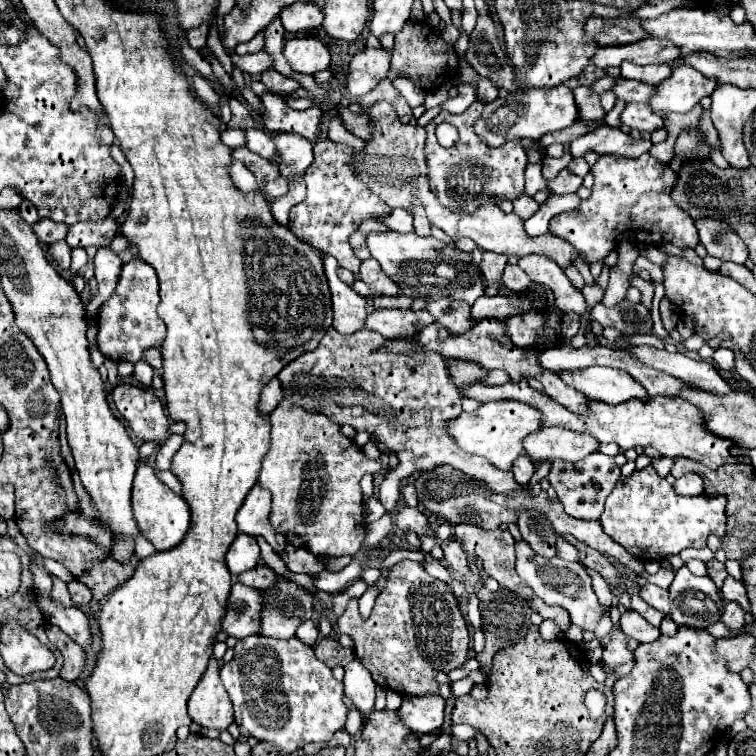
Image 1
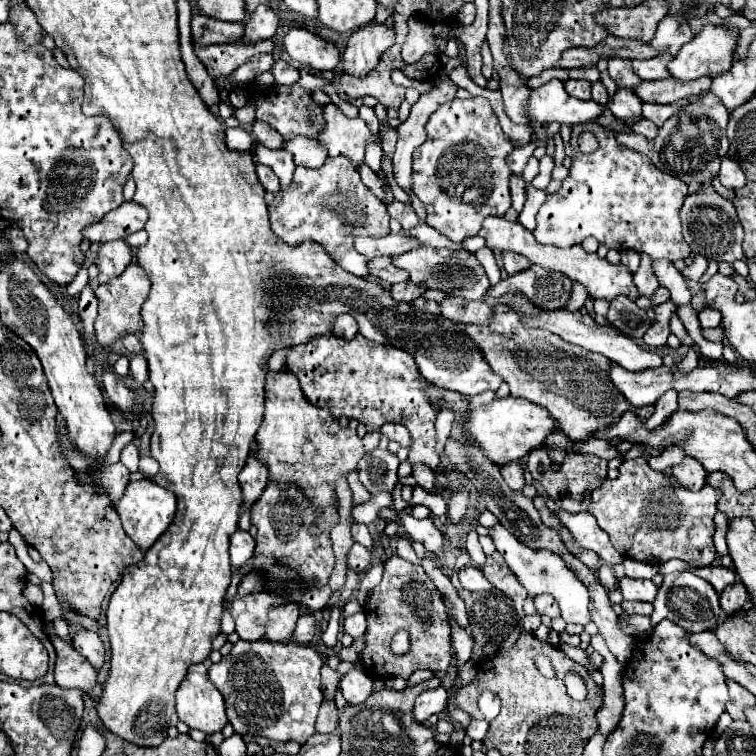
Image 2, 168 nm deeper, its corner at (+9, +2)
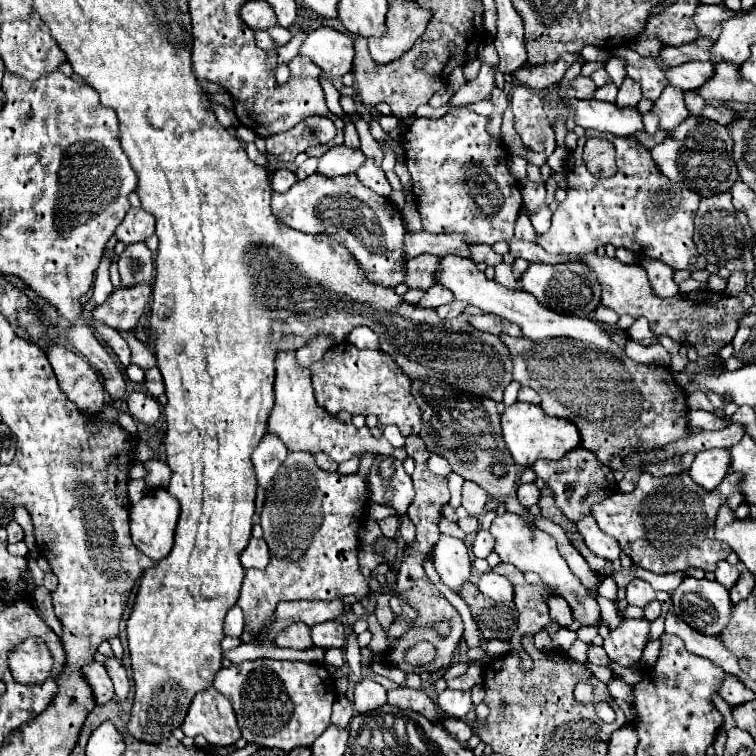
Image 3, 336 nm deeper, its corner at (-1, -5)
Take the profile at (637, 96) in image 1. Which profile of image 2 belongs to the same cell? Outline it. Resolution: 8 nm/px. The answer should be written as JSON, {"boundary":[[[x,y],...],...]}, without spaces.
{"boundary":[[[674,78],[666,80],[654,80],[654,82],[642,82],[634,92],[644,102],[658,102],[658,104],[670,104],[682,98],[690,98],[696,94],[706,94],[710,90],[712,78],[698,78],[692,82],[680,82]]]}

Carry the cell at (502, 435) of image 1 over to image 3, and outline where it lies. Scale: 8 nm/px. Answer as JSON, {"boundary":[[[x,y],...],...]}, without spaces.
{"boundary":[[[514,403],[506,407],[502,413],[502,437],[512,453],[516,465],[530,467],[536,459],[560,459],[564,453],[580,445],[580,435],[574,423],[560,417],[548,417],[538,405],[530,403]]]}

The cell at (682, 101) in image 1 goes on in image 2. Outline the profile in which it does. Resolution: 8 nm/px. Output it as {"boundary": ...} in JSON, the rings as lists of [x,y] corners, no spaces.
{"boundary":[[[708,24],[702,28],[702,32],[692,42],[682,46],[678,56],[668,64],[668,70],[674,78],[678,78],[682,82],[690,82],[700,76],[718,76],[718,74],[730,70],[730,66],[734,62],[736,44],[738,44],[738,30],[734,26],[710,26]]]}

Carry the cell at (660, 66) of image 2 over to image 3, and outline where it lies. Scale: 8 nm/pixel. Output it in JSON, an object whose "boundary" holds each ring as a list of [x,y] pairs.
{"boundary":[[[684,63],[678,67],[668,67],[664,71],[666,79],[670,85],[680,87],[682,91],[690,91],[690,89],[698,89],[700,85],[704,85],[708,81],[708,77],[712,77],[712,63]]]}

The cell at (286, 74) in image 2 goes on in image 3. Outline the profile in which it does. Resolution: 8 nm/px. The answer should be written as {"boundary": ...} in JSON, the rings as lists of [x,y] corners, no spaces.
{"boundary":[[[296,55],[290,63],[288,63],[288,67],[290,67],[290,75],[292,77],[320,77],[322,75],[322,71],[320,71],[320,67],[318,65],[314,65],[308,57],[302,57],[302,55]]]}

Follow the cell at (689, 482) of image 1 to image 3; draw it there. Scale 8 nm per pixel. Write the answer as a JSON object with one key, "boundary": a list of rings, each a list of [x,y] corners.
{"boundary":[[[708,449],[694,457],[688,475],[704,489],[712,491],[728,473],[728,449]]]}

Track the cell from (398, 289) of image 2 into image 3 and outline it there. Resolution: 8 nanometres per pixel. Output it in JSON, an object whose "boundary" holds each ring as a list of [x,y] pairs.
{"boundary":[[[432,285],[428,291],[424,291],[424,297],[418,301],[422,307],[430,307],[430,309],[436,309],[440,305],[446,305],[450,303],[454,297],[452,297],[452,291],[444,289],[442,285]]]}

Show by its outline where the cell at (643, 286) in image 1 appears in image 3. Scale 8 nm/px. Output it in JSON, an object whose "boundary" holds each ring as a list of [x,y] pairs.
{"boundary":[[[644,259],[642,267],[648,273],[648,281],[650,281],[650,287],[656,297],[664,299],[664,297],[674,297],[680,293],[678,285],[672,281],[674,269],[670,265],[656,261],[656,259]]]}

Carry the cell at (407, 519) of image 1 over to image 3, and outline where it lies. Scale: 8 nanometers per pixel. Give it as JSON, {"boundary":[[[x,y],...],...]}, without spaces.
{"boundary":[[[440,535],[432,549],[432,563],[442,581],[456,593],[460,585],[470,577],[470,557],[462,539]]]}

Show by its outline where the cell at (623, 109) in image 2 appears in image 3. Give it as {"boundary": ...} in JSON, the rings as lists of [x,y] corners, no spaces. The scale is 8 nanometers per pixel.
{"boundary":[[[630,77],[624,79],[624,83],[620,85],[618,89],[618,99],[616,99],[616,105],[620,109],[626,109],[626,107],[638,107],[638,101],[642,99],[642,89],[636,81],[632,81]]]}

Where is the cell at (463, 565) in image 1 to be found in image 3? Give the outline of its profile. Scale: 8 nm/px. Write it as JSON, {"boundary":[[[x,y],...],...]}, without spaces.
{"boundary":[[[488,571],[488,573],[480,575],[476,587],[478,587],[484,595],[488,595],[488,597],[500,601],[500,603],[502,603],[502,601],[512,601],[512,597],[514,597],[512,583],[510,583],[506,577],[496,575],[494,571]]]}

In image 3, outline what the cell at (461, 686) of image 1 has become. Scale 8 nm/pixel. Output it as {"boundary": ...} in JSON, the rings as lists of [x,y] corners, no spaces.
{"boundary":[[[488,641],[486,643],[486,651],[490,657],[502,657],[508,653],[508,649],[510,649],[508,641]]]}

